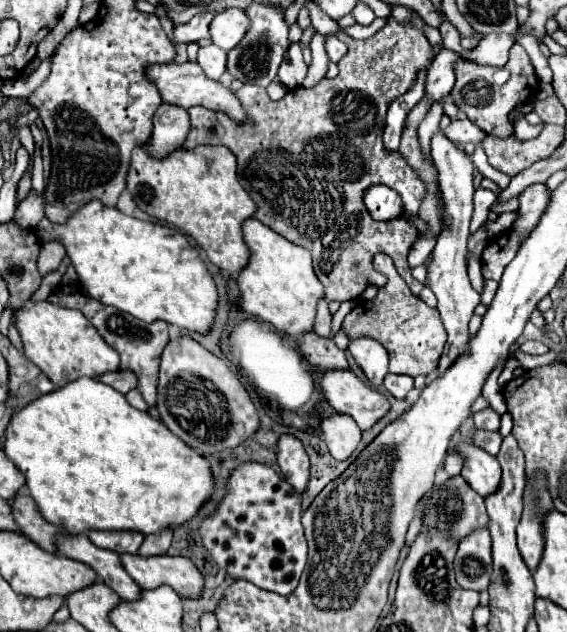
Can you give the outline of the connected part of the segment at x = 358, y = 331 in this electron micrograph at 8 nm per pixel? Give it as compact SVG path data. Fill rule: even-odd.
M379 253L374 256L373 268L381 270L387 276L387 284L379 288L377 296L365 302L365 306L355 306L343 320L343 328L347 330L349 338L377 338L377 342L381 342L389 352L389 372L407 374L413 378L419 374L427 376L435 372L447 341L447 333L437 310L429 308L419 296L409 290L409 286L397 274L392 259L386 254Z

